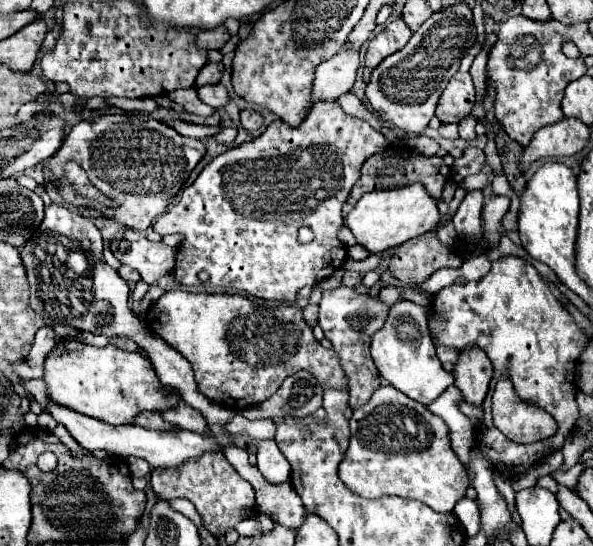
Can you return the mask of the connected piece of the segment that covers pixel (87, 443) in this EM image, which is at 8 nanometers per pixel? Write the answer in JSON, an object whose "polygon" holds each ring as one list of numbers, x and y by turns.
{"polygon":[[48,402,48,412,54,416,56,422,64,424,68,428,68,432,72,434,72,438,84,446,86,450,108,450,112,454,118,456,136,456,136,458,144,458,152,468,174,468,184,464,186,460,192,458,200,458,206,452,222,452,222,444,212,436,212,434,198,434,198,432,190,432,184,428,174,428,174,430,148,430,142,426,134,426,134,424,122,424,122,426,110,426,104,424,96,418,78,414,74,410,62,408,54,402]]}

